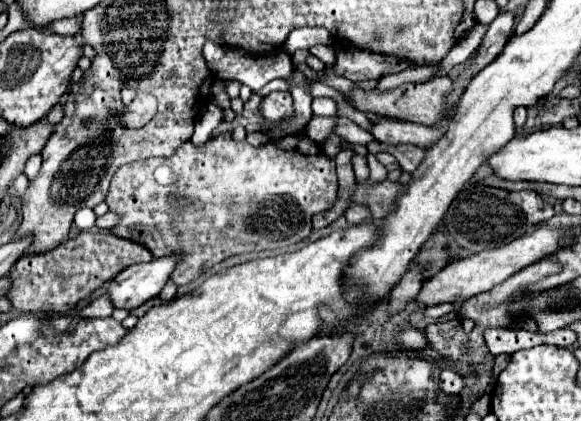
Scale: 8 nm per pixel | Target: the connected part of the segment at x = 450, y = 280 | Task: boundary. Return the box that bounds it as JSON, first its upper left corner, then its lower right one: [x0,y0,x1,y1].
[415,226,565,308]

